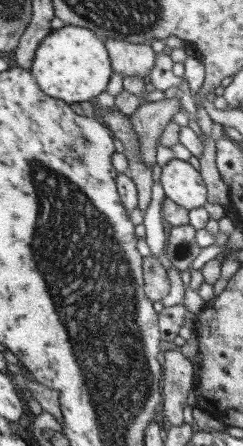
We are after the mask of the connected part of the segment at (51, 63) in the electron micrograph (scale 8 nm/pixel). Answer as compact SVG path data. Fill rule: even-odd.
M66 25L53 30L37 47L30 72L35 77L39 88L67 104L94 102L107 90L111 75L114 73L105 40L91 30L79 26Z

